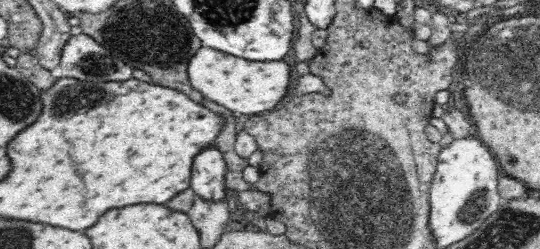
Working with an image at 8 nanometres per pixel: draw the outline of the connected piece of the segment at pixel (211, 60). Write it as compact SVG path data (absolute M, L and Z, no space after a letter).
M202 47L188 68L191 84L216 103L245 115L270 112L284 97L290 85L290 65L281 61L249 61L240 57L226 55L219 50Z

